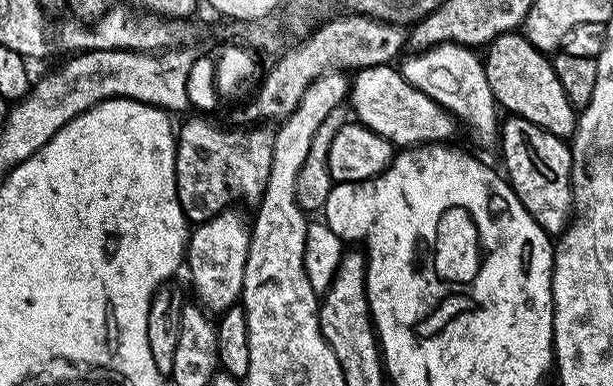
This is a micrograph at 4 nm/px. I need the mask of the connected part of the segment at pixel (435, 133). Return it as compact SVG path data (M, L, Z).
M393 65L356 70L351 77L348 100L356 120L383 135L383 139L390 141L394 147L449 143L454 140L453 132L459 129L458 122L443 106L423 95L423 91L411 87L400 68Z

